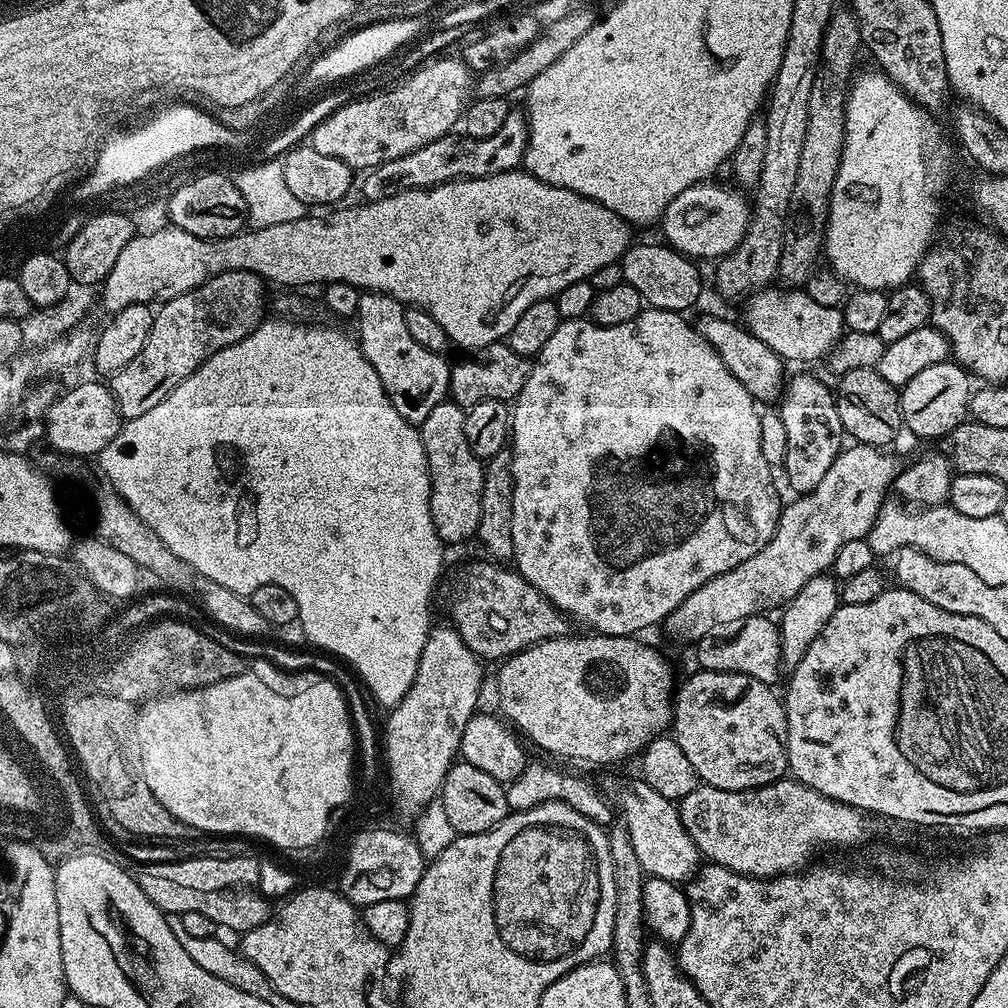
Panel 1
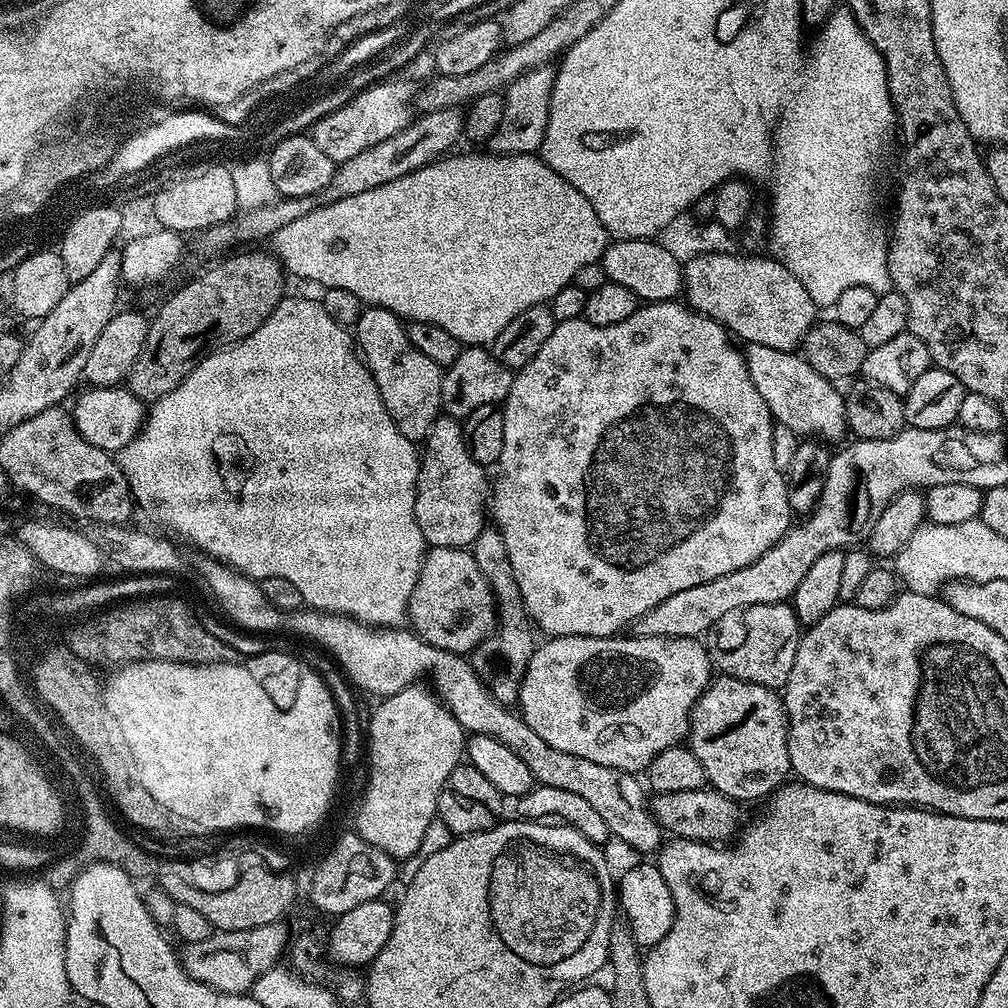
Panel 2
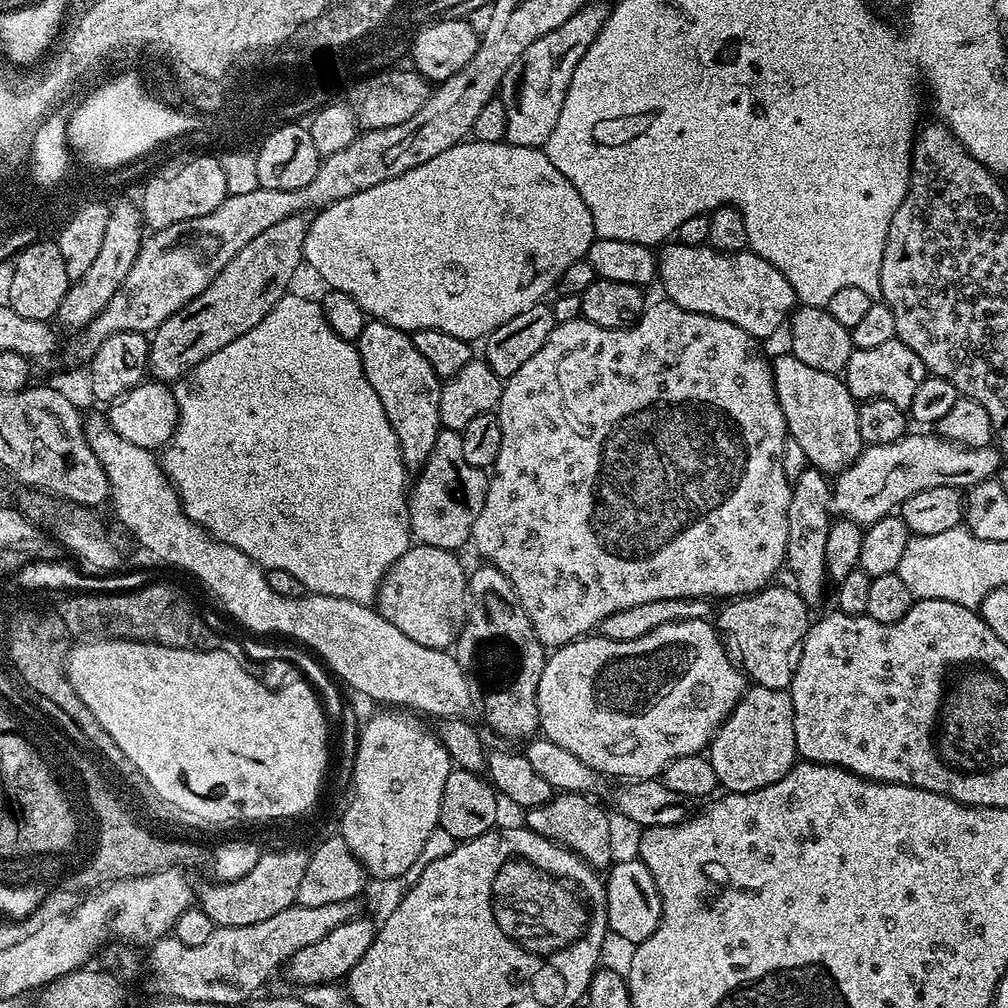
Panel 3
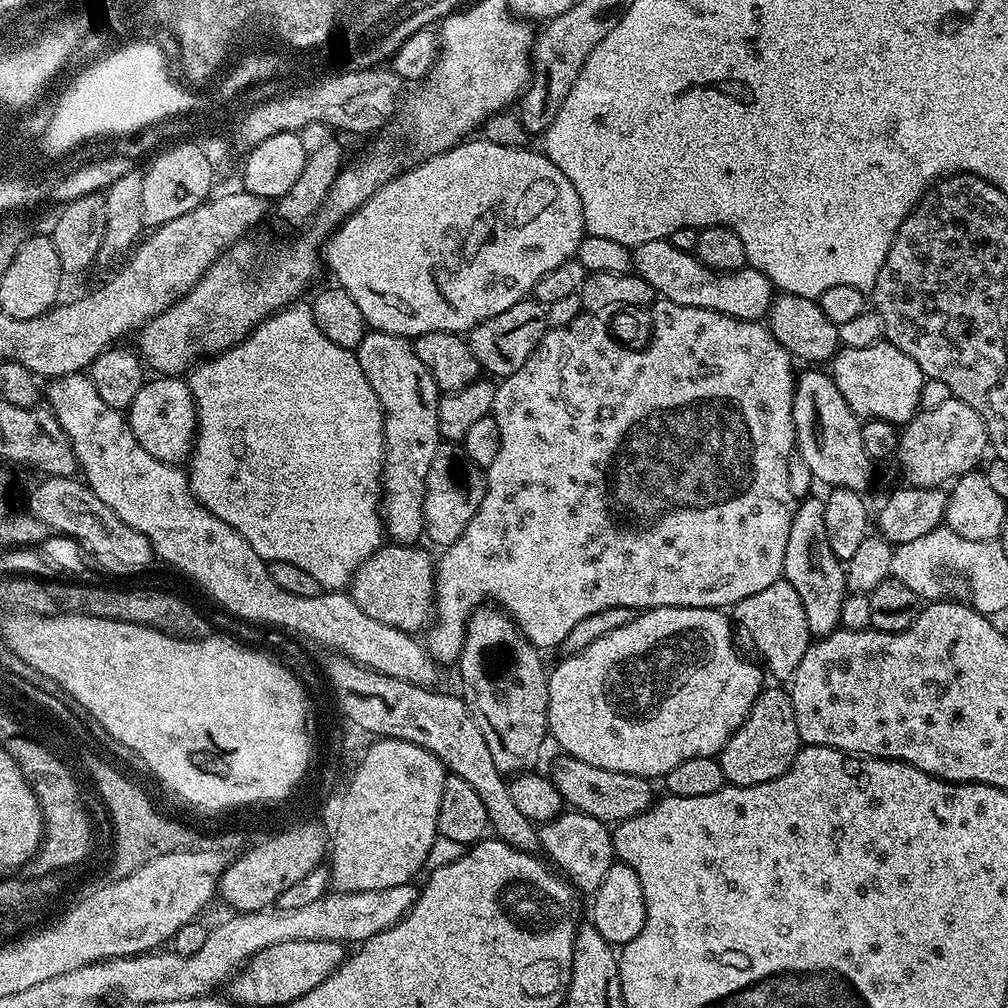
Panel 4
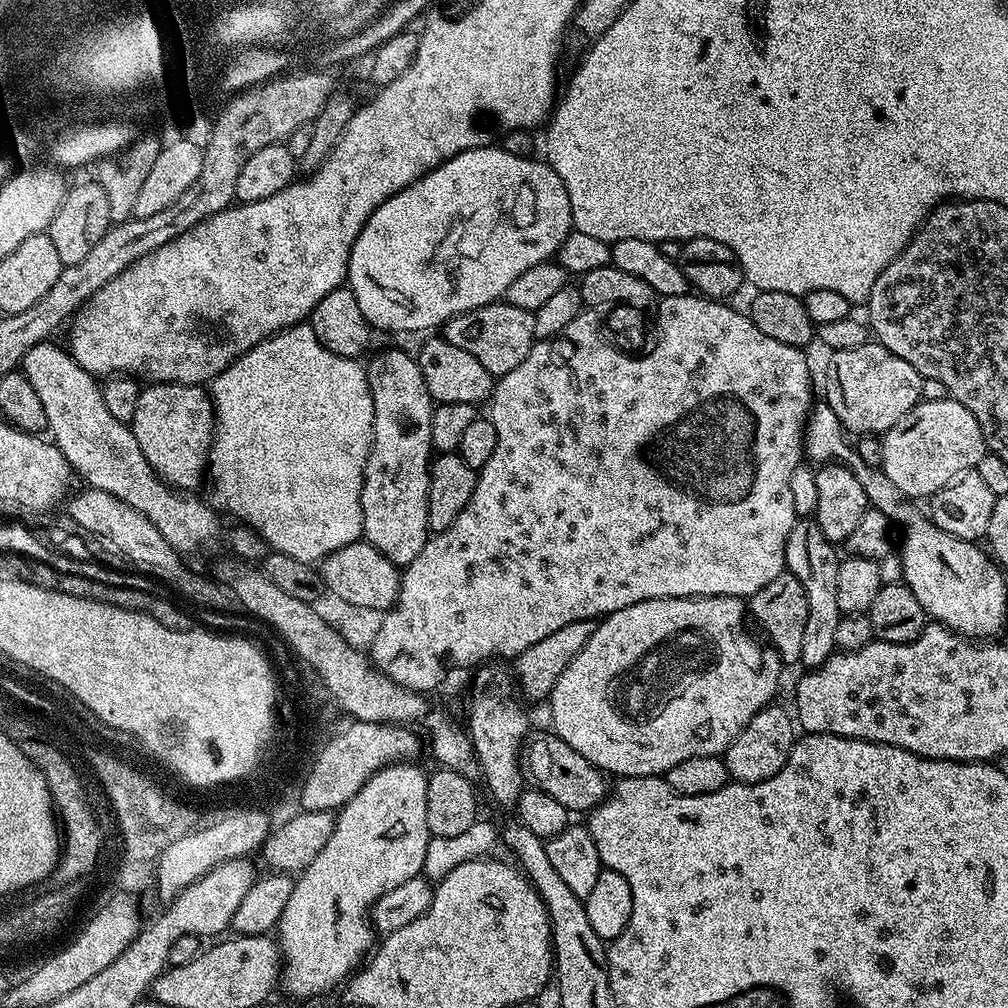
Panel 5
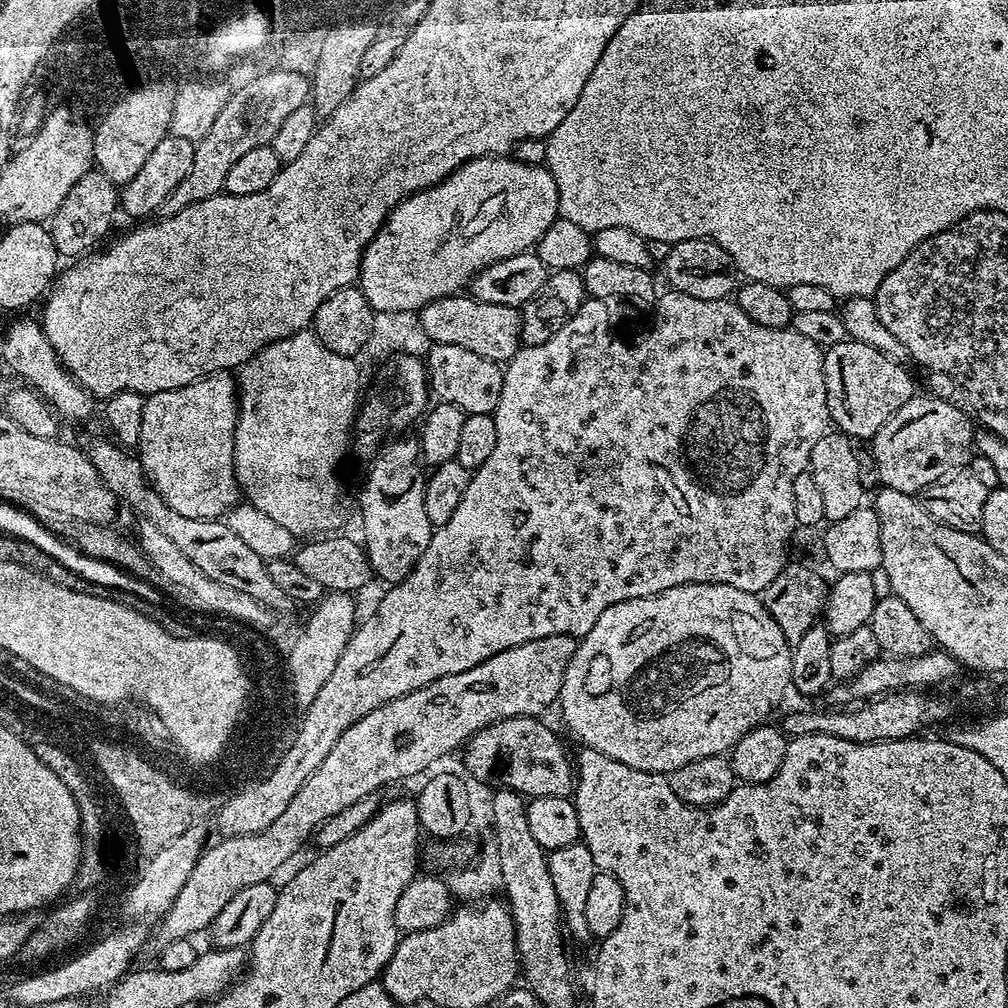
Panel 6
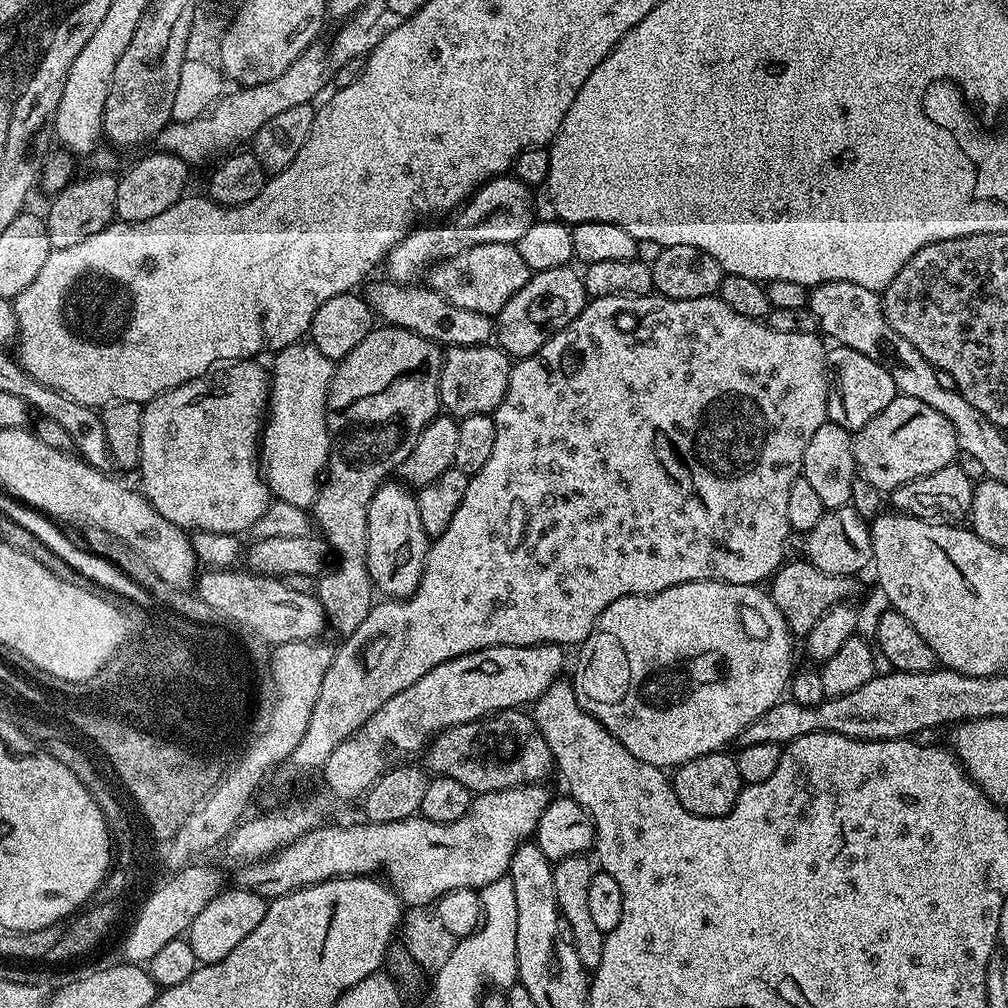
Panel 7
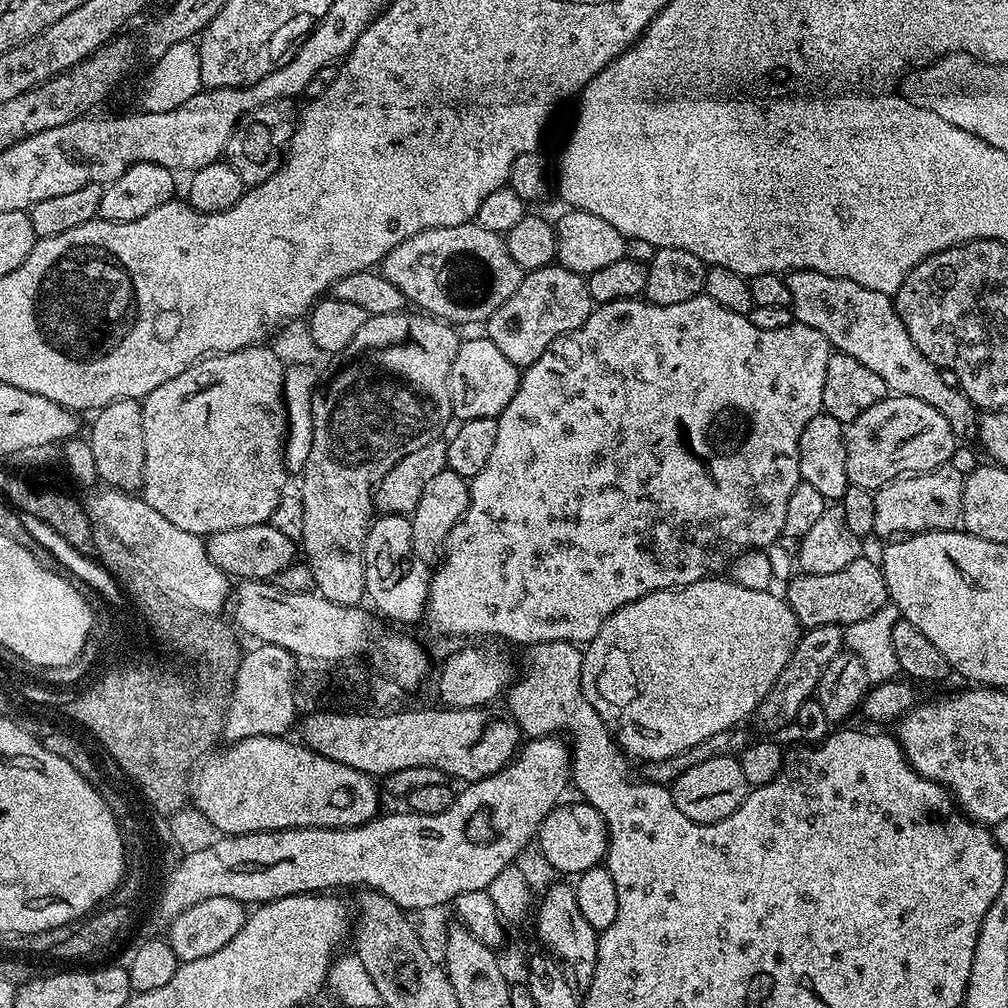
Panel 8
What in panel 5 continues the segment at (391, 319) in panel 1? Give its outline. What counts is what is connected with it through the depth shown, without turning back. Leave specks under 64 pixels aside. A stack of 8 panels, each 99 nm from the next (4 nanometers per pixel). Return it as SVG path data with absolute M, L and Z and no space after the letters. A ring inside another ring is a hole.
M384 348L374 352L366 360L368 385L374 402L374 430L362 486L363 539L390 558L390 562L406 566L422 554L422 546L426 546L430 538L428 474L434 459L430 438L434 401L430 390L426 390L420 364L411 351Z

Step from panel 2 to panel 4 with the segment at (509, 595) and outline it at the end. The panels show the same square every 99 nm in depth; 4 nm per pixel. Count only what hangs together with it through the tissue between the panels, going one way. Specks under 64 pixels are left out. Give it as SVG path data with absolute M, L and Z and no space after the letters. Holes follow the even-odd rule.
M481 606L472 611L468 624L464 628L464 645L460 651L459 695L470 710L482 738L486 738L486 747L494 757L494 766L511 778L521 772L531 772L540 760L540 751L544 748L544 739L549 739L548 731L548 673L544 668L541 649L536 648L522 634L522 630L512 621L512 617L499 606Z

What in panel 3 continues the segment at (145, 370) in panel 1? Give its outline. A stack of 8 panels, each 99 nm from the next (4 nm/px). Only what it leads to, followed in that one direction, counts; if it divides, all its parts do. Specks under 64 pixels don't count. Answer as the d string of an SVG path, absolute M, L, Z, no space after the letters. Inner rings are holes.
M296 212L290 218L282 218L282 222L274 222L270 230L262 230L258 238L242 246L198 298L170 314L170 318L151 333L148 372L161 382L175 382L187 376L188 370L198 366L198 362L234 342L234 338L242 338L246 330L254 330L277 302L289 295L291 288L288 287L296 271L302 268L309 223L305 213Z

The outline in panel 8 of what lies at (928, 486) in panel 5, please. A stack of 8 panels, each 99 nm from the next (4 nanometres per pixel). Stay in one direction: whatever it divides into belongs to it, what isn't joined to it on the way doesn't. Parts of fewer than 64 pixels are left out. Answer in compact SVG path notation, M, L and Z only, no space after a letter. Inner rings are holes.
M889 394L874 402L870 410L862 410L858 418L844 429L846 442L846 474L849 484L873 490L884 484L918 472L929 472L949 463L958 447L958 437L950 430L950 422L926 406L918 398Z

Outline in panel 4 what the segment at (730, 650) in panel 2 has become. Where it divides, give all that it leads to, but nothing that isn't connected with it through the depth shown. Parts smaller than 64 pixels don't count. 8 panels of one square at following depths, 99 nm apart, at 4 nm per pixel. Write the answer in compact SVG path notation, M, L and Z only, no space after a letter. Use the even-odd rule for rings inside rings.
M781 578L766 586L766 590L758 590L758 594L742 598L742 602L734 605L735 612L735 623L744 627L745 634L760 651L759 659L767 675L784 680L780 682L791 681L793 674L798 670L798 662L802 662L802 654L806 654L809 644L814 639L806 626L806 606L802 606L798 590L794 590L794 586L790 586L788 580Z

